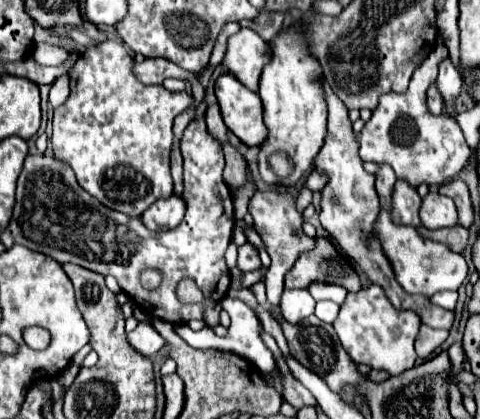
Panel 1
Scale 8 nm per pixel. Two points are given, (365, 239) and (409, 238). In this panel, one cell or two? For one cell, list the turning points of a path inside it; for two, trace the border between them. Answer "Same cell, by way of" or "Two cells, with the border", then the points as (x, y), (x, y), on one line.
Two cells, with the border (380, 200), (381, 212), (378, 221), (375, 223), (374, 230), (382, 243), (383, 251), (389, 258), (397, 278)

